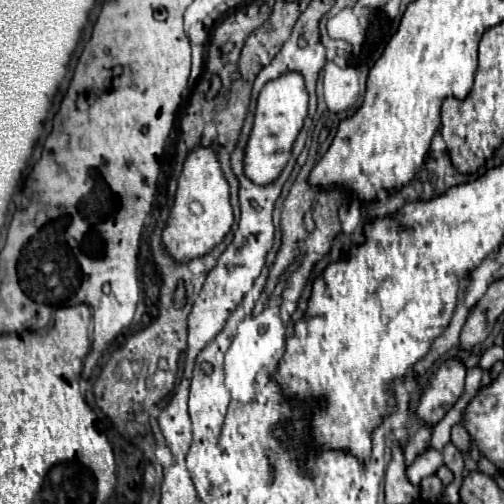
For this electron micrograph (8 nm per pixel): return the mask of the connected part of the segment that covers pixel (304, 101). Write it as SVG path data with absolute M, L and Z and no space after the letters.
M290 71L266 83L266 87L258 95L254 127L246 145L244 171L248 179L252 179L258 185L266 185L266 183L272 183L282 173L282 169L290 159L292 145L304 125L306 115L308 115L308 93L306 93L302 75L298 75L296 71Z

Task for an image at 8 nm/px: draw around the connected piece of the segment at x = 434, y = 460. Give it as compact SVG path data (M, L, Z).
M430 447L430 449L426 449L424 453L420 453L420 455L416 457L416 461L408 467L406 477L408 477L408 481L410 481L414 487L418 487L420 481L422 481L424 477L434 475L442 463L444 463L444 461L442 461L442 453Z

